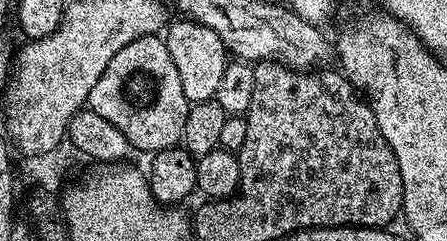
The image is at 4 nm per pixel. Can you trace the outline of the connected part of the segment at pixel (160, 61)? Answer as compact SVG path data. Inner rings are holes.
M158 35L137 38L137 42L129 42L129 46L117 50L109 66L105 66L105 74L97 78L97 86L93 86L87 104L90 111L113 122L129 138L136 153L154 154L176 147L183 138L189 105L185 90L181 90L177 66L169 58L166 39Z

